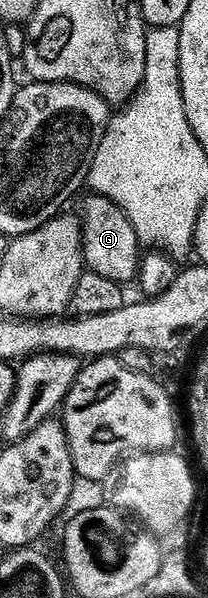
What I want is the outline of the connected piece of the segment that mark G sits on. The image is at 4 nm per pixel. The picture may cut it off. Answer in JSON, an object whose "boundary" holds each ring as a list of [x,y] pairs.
{"boundary":[[[88,195],[80,205],[78,220],[85,266],[93,273],[106,275],[106,279],[111,281],[135,282],[140,271],[142,244],[122,207],[105,197]]]}

